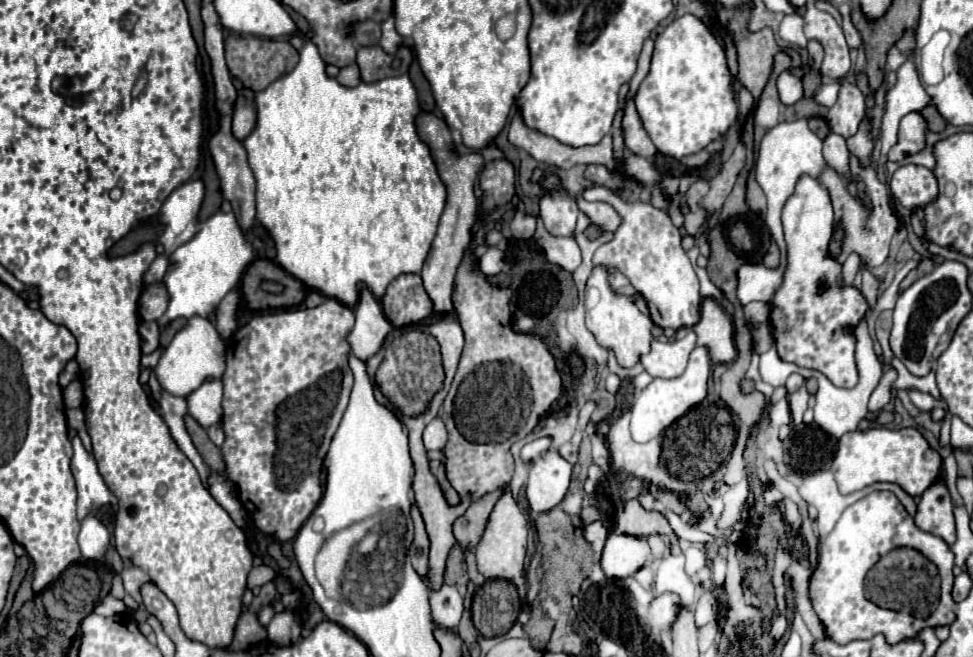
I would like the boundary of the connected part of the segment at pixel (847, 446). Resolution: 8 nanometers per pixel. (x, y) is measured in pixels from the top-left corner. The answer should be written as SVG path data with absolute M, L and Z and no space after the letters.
M875 427L869 431L851 431L839 439L831 471L843 495L861 491L875 481L897 483L911 497L919 497L941 471L941 457L933 451L917 429L885 429Z

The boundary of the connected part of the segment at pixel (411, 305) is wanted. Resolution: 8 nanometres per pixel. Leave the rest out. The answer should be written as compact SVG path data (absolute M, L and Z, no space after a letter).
M405 273L393 279L381 299L385 317L395 327L405 327L417 323L433 314L429 295L423 289L421 277L415 273Z

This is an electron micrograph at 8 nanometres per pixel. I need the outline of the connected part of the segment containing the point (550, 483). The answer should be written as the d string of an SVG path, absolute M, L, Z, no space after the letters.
M539 437L531 443L527 443L521 449L521 459L525 463L529 463L529 481L527 481L527 501L529 501L530 510L533 513L543 513L553 509L557 503L561 503L561 499L567 493L569 481L571 481L571 471L573 465L569 461L565 461L557 449L551 447L551 439L549 437Z

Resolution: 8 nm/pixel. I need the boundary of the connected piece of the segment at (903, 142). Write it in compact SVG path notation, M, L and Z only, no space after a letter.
M909 113L900 122L900 129L905 134L899 134L898 141L889 151L889 161L901 161L907 155L921 151L926 143L927 124L920 113Z

